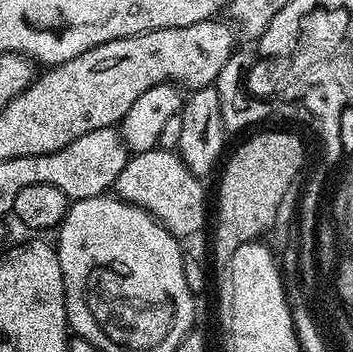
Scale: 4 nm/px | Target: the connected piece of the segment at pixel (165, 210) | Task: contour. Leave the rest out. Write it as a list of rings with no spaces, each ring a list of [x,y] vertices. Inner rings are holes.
[[[155,148],[133,153],[129,157],[126,168],[118,172],[114,190],[124,201],[141,206],[154,215],[177,239],[185,240],[191,234],[198,233],[207,218],[209,221],[210,202],[204,199],[204,185],[201,179],[194,176],[194,172],[190,172],[190,168],[186,168],[176,150]]]

